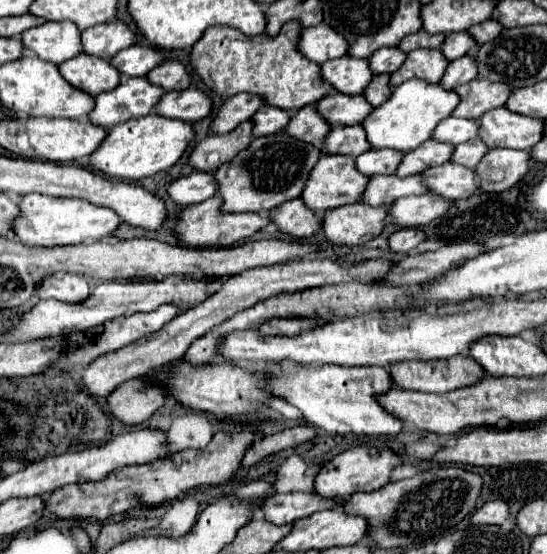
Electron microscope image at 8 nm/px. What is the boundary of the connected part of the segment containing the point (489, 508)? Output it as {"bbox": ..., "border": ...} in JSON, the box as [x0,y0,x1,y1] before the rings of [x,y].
{"bbox":[469,501,509,525],"border":[[[489,501],[477,511],[471,513],[469,523],[471,525],[501,525],[509,515],[509,507],[505,501]]]}

